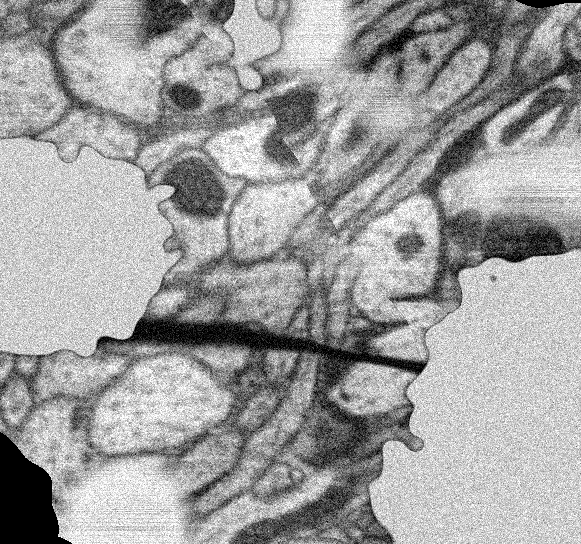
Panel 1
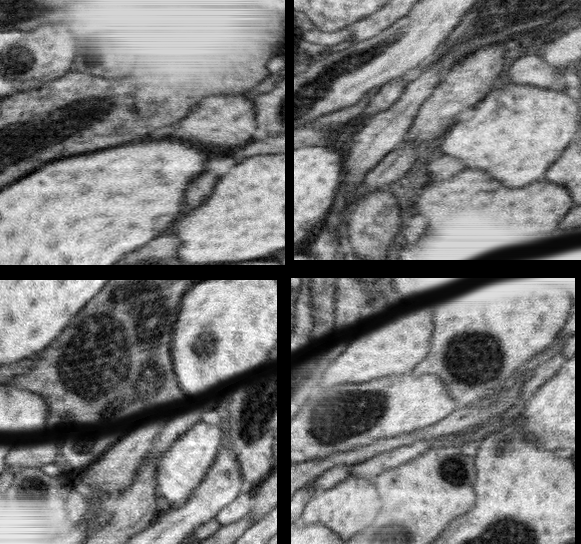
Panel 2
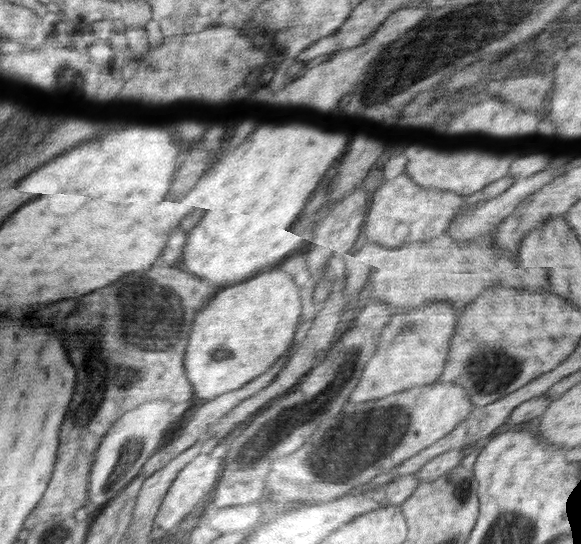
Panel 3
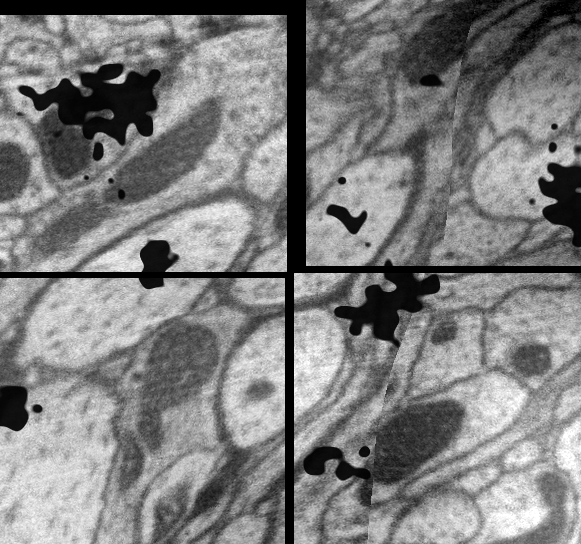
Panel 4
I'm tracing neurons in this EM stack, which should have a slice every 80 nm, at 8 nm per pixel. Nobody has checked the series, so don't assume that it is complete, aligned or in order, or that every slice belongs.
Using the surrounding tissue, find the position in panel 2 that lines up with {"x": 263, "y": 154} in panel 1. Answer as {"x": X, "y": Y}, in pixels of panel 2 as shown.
{"x": 382, "y": 408}

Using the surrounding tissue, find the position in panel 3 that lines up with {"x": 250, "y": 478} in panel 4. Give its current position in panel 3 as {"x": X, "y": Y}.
{"x": 211, "y": 423}

